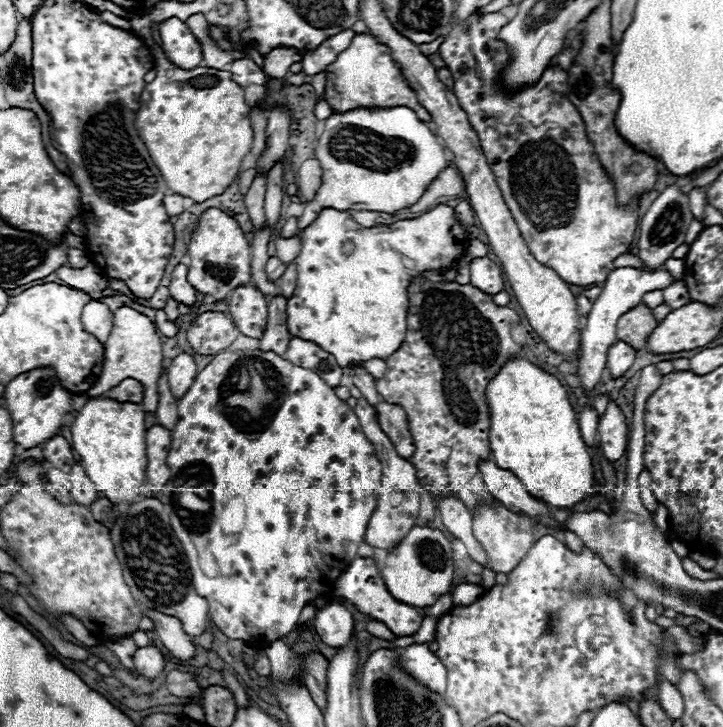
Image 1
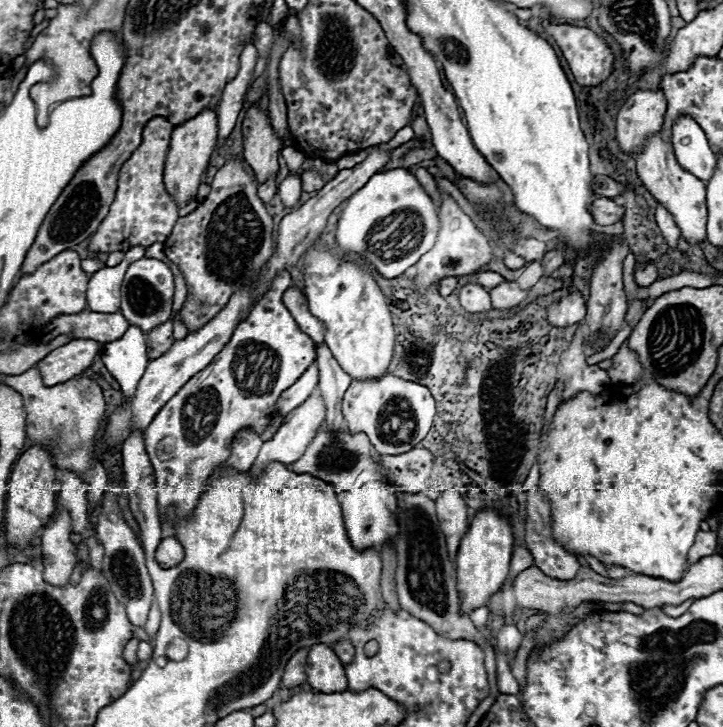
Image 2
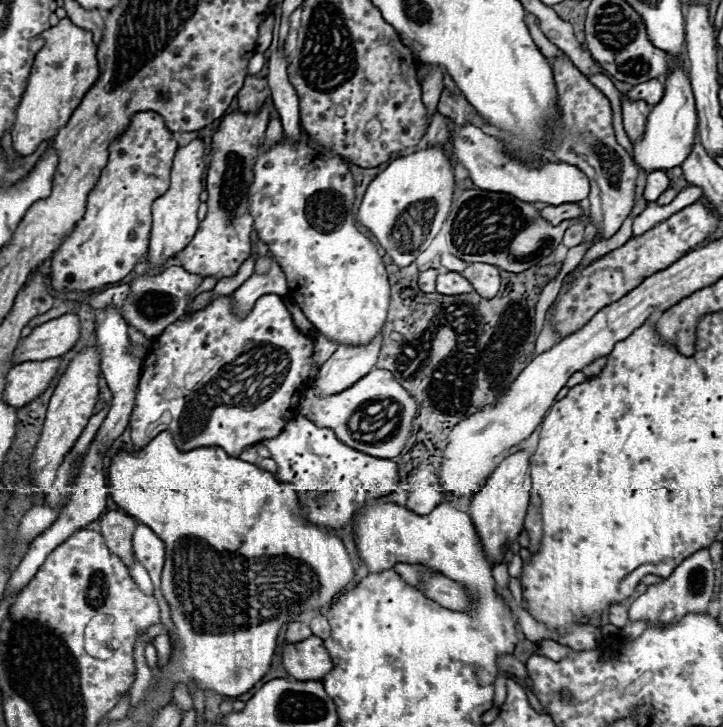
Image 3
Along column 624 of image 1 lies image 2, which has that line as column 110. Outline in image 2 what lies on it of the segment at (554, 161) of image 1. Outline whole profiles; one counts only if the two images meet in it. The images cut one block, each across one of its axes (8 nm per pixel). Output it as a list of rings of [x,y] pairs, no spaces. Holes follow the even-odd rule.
[[[156,116],[152,118],[142,134],[142,144],[134,154],[124,162],[118,174],[118,190],[114,202],[110,204],[108,216],[102,220],[100,228],[92,236],[90,250],[94,254],[102,252],[126,252],[132,246],[150,246],[154,242],[166,242],[168,234],[172,232],[178,216],[178,206],[174,198],[166,192],[164,186],[164,160],[170,146],[170,132],[174,124],[166,118]]]

